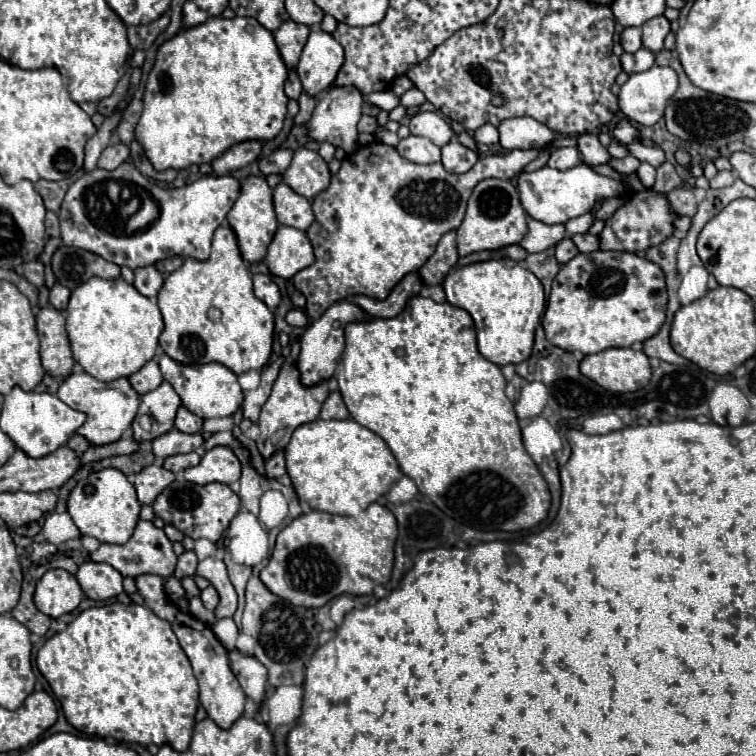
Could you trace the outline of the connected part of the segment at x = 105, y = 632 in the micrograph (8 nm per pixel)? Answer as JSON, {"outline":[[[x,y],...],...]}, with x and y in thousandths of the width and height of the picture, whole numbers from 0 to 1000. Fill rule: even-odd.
{"outline":[[[144,798],[107,808],[86,835],[60,848],[49,864],[49,882],[65,901],[89,954],[107,970],[147,975],[165,983],[226,985],[231,993],[245,993],[250,988],[263,933],[261,898],[226,824],[210,819],[200,806],[179,798]]]}

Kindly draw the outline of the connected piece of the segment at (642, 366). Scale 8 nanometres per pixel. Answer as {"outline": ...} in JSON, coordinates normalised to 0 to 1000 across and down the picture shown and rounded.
{"outline":[[[800,462],[769,478],[769,493],[811,520],[837,520],[861,501],[858,472],[843,462]]]}

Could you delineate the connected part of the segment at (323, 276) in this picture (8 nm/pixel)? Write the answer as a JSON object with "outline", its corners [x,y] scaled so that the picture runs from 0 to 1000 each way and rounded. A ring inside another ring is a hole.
{"outline":[[[493,187],[491,192],[480,192],[470,202],[459,205],[451,216],[451,224],[440,231],[435,250],[430,250],[414,263],[417,292],[406,303],[406,311],[414,321],[419,345],[388,366],[390,380],[406,396],[406,406],[403,406],[406,417],[411,422],[422,422],[443,398],[464,396],[470,390],[509,396],[538,361],[554,358],[562,351],[562,345],[573,337],[575,324],[581,321],[586,308],[604,303],[610,298],[615,287],[618,263],[634,239],[644,234],[679,237],[684,229],[692,226],[697,216],[702,216],[710,208],[710,202],[713,197],[697,197],[697,200],[684,197],[665,205],[634,208],[628,221],[612,231],[589,226],[583,216],[549,218],[533,210],[522,194],[515,194],[501,187]]]}

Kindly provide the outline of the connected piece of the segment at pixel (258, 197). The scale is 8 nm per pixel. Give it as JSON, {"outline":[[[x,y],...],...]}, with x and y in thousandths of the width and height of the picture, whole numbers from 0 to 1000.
{"outline":[[[332,231],[332,234],[327,234],[327,237],[319,239],[319,258],[311,266],[308,276],[303,279],[300,292],[303,292],[306,303],[313,311],[321,343],[329,345],[329,348],[348,345],[351,337],[353,337],[353,327],[356,327],[356,321],[358,321],[366,300],[369,300],[364,279],[361,279],[361,253],[353,245],[353,239],[351,239],[348,231],[340,231],[340,234]]]}

